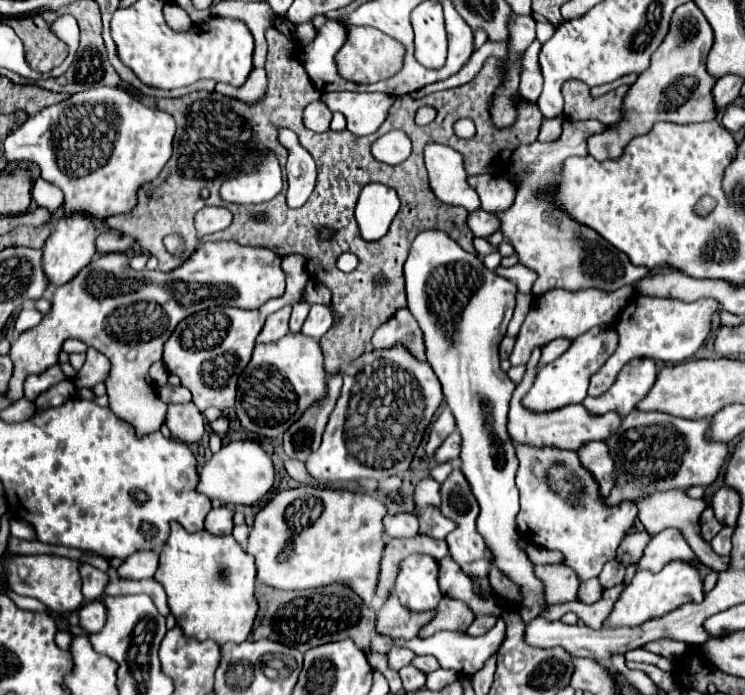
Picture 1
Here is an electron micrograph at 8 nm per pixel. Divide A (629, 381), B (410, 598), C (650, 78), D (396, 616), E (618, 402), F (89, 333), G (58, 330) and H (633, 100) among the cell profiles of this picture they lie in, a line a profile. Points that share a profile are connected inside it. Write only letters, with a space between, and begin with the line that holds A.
A E
B
C H
D
F G

